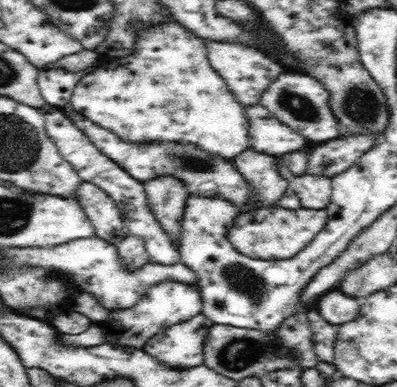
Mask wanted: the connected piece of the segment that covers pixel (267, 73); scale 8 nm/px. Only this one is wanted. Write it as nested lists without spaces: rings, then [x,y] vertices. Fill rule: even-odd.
[[[206,40],[205,43],[210,65],[223,77],[228,89],[243,106],[260,104],[260,97],[264,95],[268,85],[289,70],[285,65],[255,47],[225,41]]]

